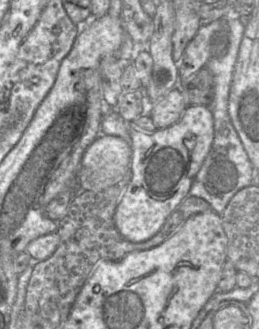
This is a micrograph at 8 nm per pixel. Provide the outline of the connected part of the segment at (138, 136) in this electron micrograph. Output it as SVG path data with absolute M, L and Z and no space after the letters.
M190 105L177 123L156 130L152 134L139 132L129 125L129 136L132 149L131 181L116 207L114 222L123 238L133 243L140 243L156 235L173 210L189 195L193 180L212 146L214 118L208 106Z

